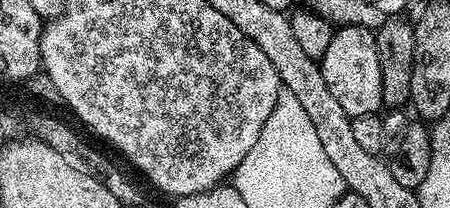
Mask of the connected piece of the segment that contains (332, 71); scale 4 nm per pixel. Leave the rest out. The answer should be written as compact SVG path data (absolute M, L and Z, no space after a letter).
M341 26L336 30L334 40L330 40L330 48L326 48L326 56L318 59L320 63L320 71L322 72L322 80L326 80L326 88L330 88L330 93L334 95L334 100L338 100L338 104L342 104L342 112L346 112L351 119L358 116L366 116L367 114L377 113L384 106L382 100L382 68L378 68L378 48L376 47L376 35L367 26Z

